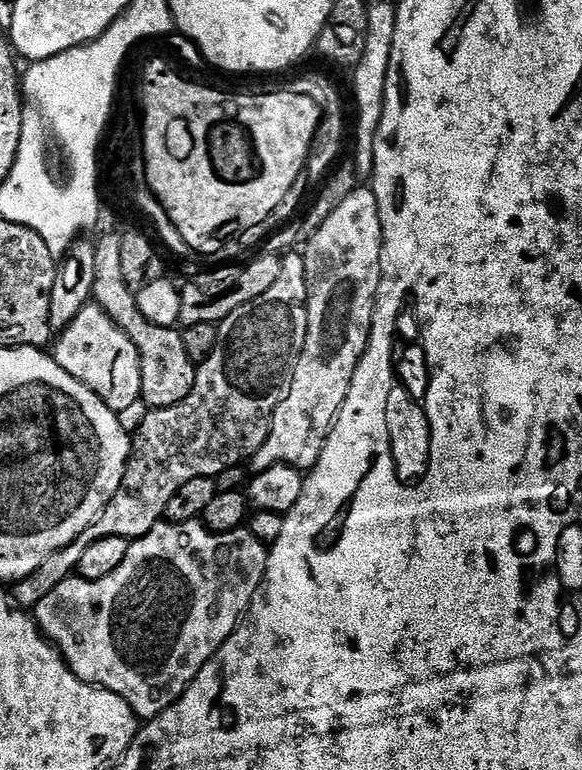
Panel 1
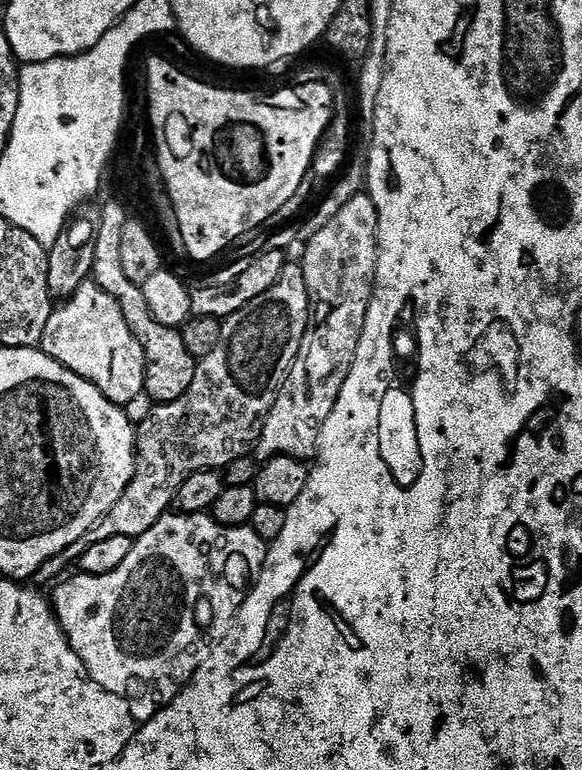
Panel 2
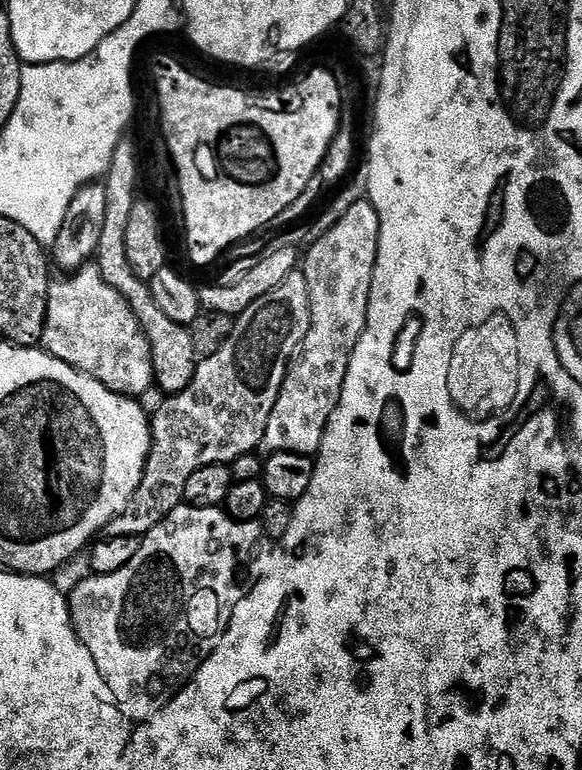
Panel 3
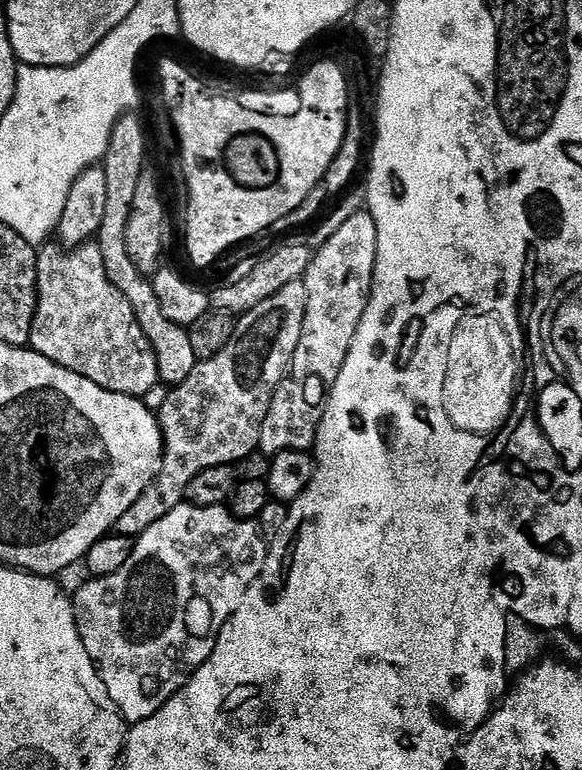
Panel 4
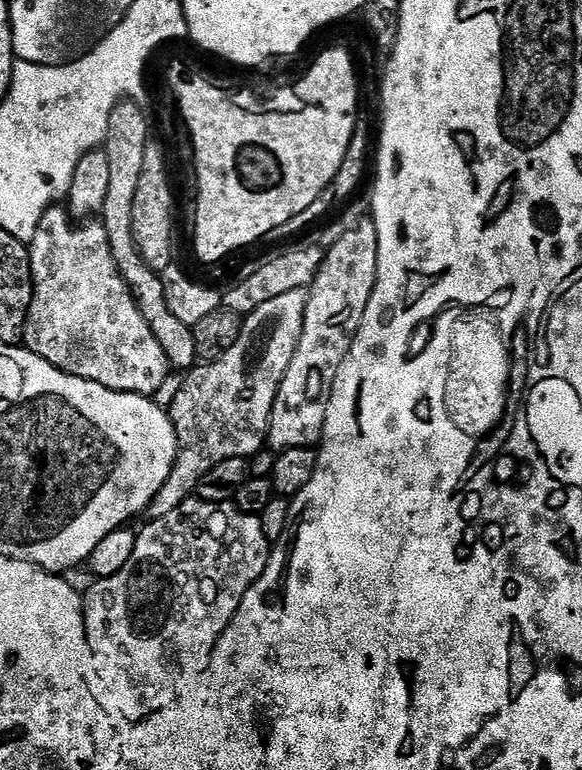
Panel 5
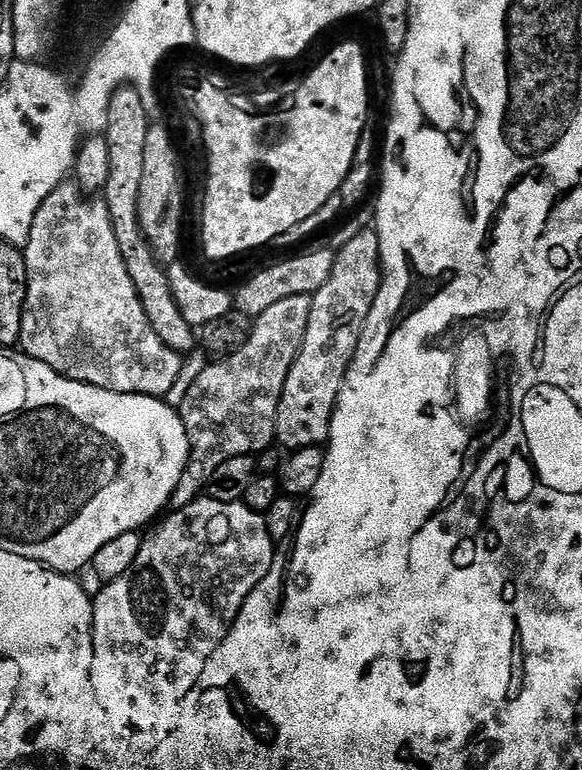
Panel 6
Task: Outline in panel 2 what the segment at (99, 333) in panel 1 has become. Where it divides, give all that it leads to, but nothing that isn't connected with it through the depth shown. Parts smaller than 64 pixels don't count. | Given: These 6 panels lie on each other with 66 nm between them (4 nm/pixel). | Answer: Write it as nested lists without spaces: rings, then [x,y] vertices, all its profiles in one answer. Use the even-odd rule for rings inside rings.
[[[94,282],[85,283],[74,295],[53,307],[39,347],[64,368],[94,385],[110,402],[123,406],[145,392],[146,362],[142,346],[130,334],[130,326],[126,326],[122,306]]]

